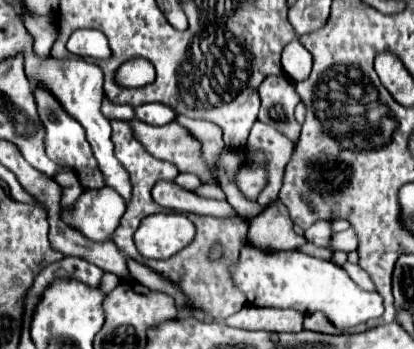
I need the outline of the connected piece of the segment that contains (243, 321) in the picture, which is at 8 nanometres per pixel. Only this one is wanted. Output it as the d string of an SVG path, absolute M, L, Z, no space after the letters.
M243 306L237 314L229 316L225 320L225 324L233 326L233 328L245 328L245 330L301 332L303 330L303 314L299 314L297 310Z

